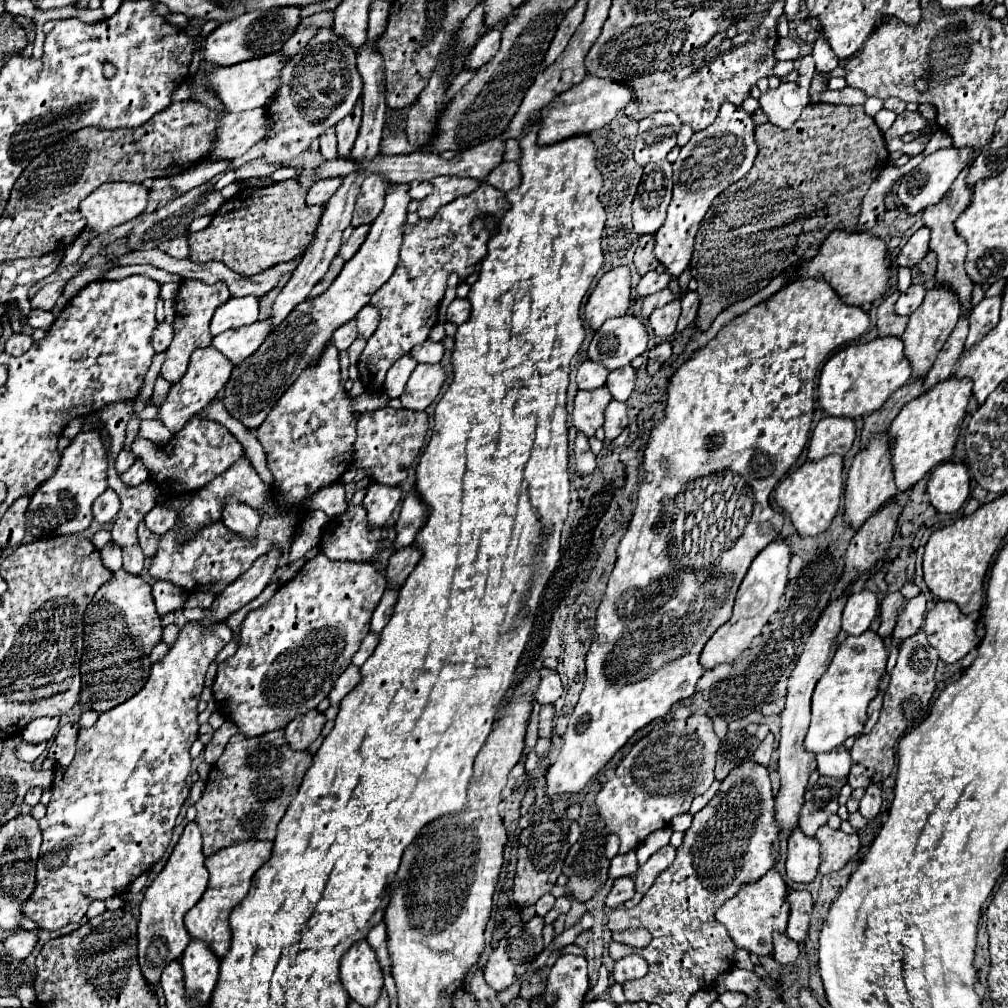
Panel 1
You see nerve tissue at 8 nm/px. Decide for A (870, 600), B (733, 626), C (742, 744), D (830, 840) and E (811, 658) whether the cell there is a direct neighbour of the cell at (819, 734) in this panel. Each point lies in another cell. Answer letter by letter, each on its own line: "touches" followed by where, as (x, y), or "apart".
A: touches (859, 634)
B: apart
C: apart
D: apart
E: touches (810, 703)

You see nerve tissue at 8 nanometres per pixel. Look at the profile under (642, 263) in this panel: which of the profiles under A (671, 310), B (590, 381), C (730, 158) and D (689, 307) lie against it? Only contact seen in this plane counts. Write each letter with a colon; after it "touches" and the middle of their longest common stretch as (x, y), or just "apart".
A: apart
B: apart
C: touches (655, 255)
D: apart

